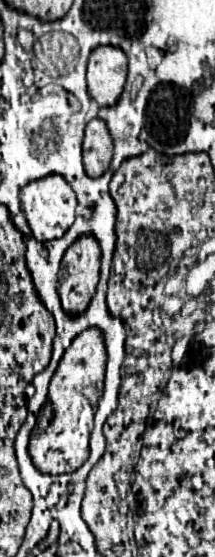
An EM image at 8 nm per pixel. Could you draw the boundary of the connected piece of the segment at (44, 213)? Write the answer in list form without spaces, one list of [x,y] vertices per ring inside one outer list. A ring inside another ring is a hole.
[[[50,176],[40,178],[36,182],[26,184],[20,190],[22,200],[22,212],[30,224],[30,230],[38,242],[48,242],[62,238],[66,230],[74,224],[74,212],[76,212],[76,194],[70,188],[70,184],[62,176]]]

